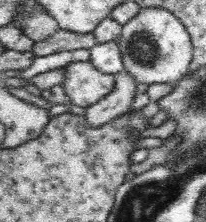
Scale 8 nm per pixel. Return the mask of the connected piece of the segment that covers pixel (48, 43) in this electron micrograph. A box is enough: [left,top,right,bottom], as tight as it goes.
[32,29,97,56]

